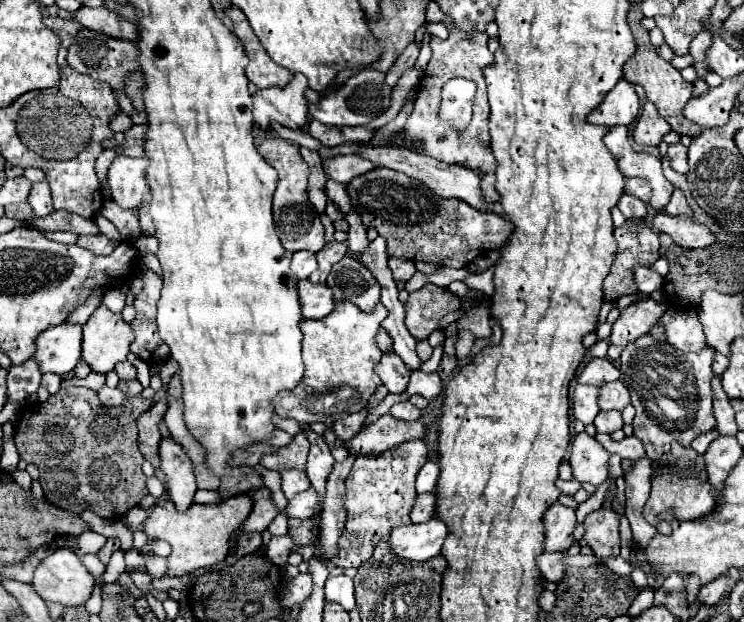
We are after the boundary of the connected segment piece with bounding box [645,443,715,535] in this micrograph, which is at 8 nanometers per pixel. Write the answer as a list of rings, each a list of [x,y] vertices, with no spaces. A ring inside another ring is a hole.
[[[675,443],[675,447],[671,447],[671,451],[667,455],[663,455],[663,459],[657,461],[657,465],[663,471],[659,471],[651,483],[651,495],[645,503],[645,519],[651,525],[655,525],[659,533],[663,533],[663,535],[671,533],[671,525],[659,521],[659,513],[665,509],[673,509],[677,519],[699,519],[699,517],[707,515],[709,511],[713,511],[715,499],[713,499],[711,485],[707,481],[701,481],[699,477],[685,475],[685,473],[707,473],[705,463],[703,463],[703,455],[699,455],[691,447],[679,447]]]

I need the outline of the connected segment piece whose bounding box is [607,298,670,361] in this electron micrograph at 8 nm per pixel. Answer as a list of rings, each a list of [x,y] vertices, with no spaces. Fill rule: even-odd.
[[[649,298],[648,300],[633,301],[627,309],[621,311],[619,319],[613,323],[611,333],[611,345],[609,345],[609,357],[613,361],[619,359],[621,351],[627,343],[639,339],[643,331],[649,331],[653,323],[670,307],[669,303],[658,303]]]

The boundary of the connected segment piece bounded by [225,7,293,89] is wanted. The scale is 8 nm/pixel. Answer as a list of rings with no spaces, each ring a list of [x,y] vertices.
[[[231,7],[225,13],[233,21],[233,33],[241,39],[241,43],[245,47],[245,53],[249,57],[249,65],[247,65],[247,77],[249,77],[249,81],[255,83],[259,89],[285,87],[293,79],[293,73],[287,71],[287,69],[283,69],[281,65],[277,65],[265,53],[261,41],[251,31],[251,25],[249,25],[247,17],[243,15],[243,11],[237,9],[237,7]]]

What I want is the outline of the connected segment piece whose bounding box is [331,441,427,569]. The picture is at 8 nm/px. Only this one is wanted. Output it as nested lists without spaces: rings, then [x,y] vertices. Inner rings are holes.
[[[409,441],[376,456],[359,455],[355,459],[353,469],[349,473],[349,479],[345,481],[345,511],[347,511],[347,519],[345,519],[343,535],[339,537],[339,551],[337,551],[335,559],[331,561],[335,567],[349,569],[349,567],[363,565],[373,555],[373,549],[377,547],[377,543],[389,539],[389,531],[395,525],[409,525],[411,523],[409,513],[411,513],[411,509],[415,505],[415,497],[417,497],[415,477],[417,477],[419,469],[425,465],[425,461],[427,461],[427,445],[423,441]]]

